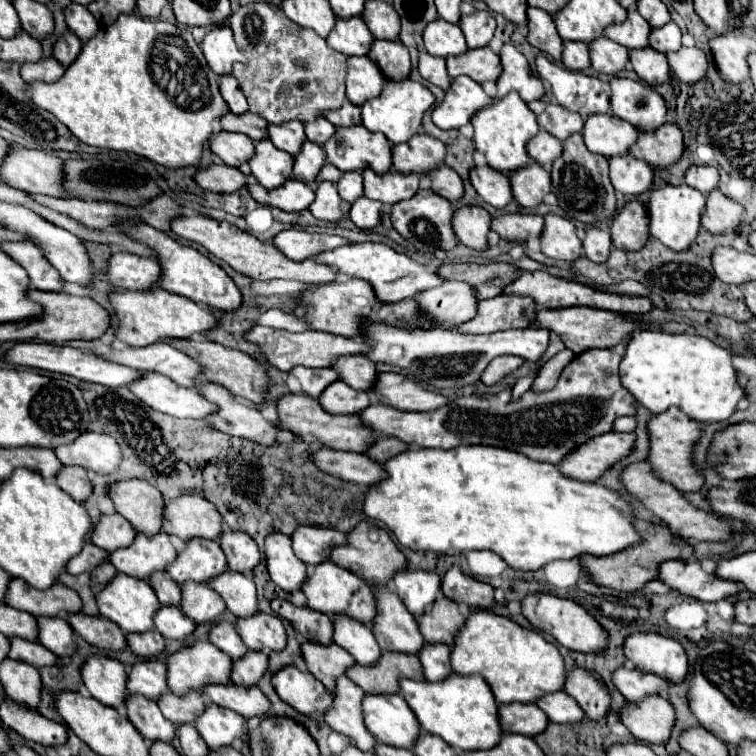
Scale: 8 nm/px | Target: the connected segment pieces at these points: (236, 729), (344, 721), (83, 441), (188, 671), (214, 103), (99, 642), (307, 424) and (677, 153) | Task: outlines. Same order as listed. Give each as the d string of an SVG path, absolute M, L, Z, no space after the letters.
M208 705L204 717L196 721L196 729L212 751L230 747L234 739L244 735L244 717L232 713L230 709L220 709L218 705Z
M348 677L338 679L338 687L334 693L334 705L324 715L324 721L338 733L346 735L352 745L356 745L362 751L374 753L378 741L368 733L364 725L364 713L362 713L362 699L364 691L352 683Z
M84 433L72 445L62 445L60 449L54 449L54 453L64 465L84 467L100 475L110 475L118 471L124 459L118 441L112 435L104 433Z
M194 641L176 655L168 659L168 687L176 695L186 695L190 691L202 691L208 685L228 685L232 683L232 659L216 649L210 641Z
M130 13L130 15L120 15L116 19L116 23L112 23L110 27L102 27L98 31L98 35L94 39L90 39L88 43L84 43L84 49L80 53L80 57L66 69L66 75L56 81L56 83L30 83L28 85L28 91L32 93L32 101L50 111L52 115L58 117L58 121L62 121L72 133L74 137L78 137L82 143L86 145L92 145L92 147L100 147L100 149L114 149L114 151L130 151L130 153L136 153L140 157L146 157L158 165L164 165L164 167L170 167L170 169L178 169L178 167L198 167L200 165L200 159L202 159L202 151L204 151L204 143L210 139L212 135L212 123L214 119L220 119L224 117L230 109L228 105L222 101L220 97L220 77L216 77L212 73L212 69L208 69L208 63L204 61L204 55L202 51L198 49L196 41L192 39L192 35L188 31L182 31L178 25L172 25L172 23L166 23L166 21L148 21L136 13Z
M76 613L76 615L68 615L68 623L82 639L86 639L90 645L98 649L124 651L128 647L126 635L120 633L120 629L116 629L116 625L112 625L112 621L104 617L88 617Z
M286 393L278 399L278 427L284 431L294 433L298 439L312 435L316 437L324 447L336 449L336 451L358 451L364 453L364 441L368 437L376 437L372 429L364 427L356 415L330 415L326 413L320 403L312 397L304 397L302 393Z
M666 123L654 133L640 133L630 151L636 159L642 159L652 167L676 165L684 155L682 131L676 125Z

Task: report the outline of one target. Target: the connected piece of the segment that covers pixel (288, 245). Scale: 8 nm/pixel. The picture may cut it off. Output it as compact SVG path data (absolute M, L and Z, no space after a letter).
M288 229L278 233L272 239L274 247L280 249L288 259L292 261L304 261L308 257L314 257L314 253L336 249L340 245L346 245L348 241L336 235L324 235L324 233L308 233L308 231L296 231Z

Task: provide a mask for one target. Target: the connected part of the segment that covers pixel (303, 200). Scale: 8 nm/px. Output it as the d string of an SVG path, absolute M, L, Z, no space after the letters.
M290 179L282 187L272 191L264 189L260 183L252 183L248 185L248 191L252 199L256 199L260 205L276 207L282 211L304 211L312 205L312 199L316 197L316 193L306 183L300 183L296 179Z

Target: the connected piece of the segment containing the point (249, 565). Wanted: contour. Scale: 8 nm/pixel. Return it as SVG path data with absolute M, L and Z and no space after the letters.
M224 531L224 537L220 537L220 545L228 557L228 567L232 571L250 575L262 561L256 541L252 541L252 537L244 533Z

